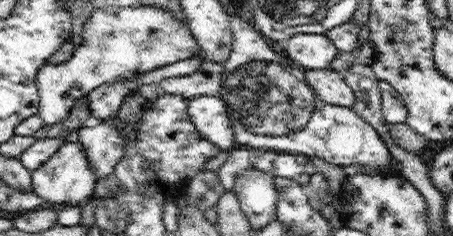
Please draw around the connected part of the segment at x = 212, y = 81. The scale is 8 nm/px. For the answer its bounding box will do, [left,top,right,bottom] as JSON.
[159,60,224,100]

